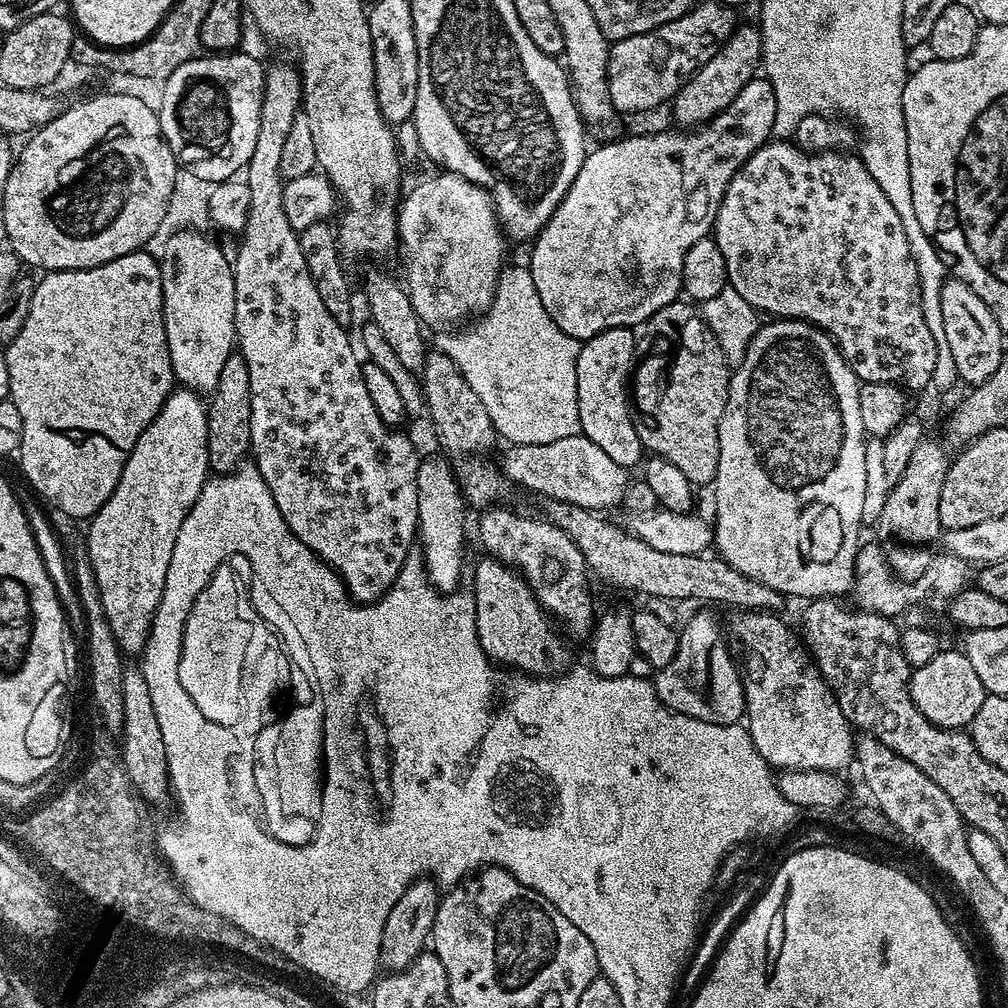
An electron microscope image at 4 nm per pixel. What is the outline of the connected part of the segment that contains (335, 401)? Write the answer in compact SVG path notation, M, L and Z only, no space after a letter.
M276 64L269 67L264 74L264 97L262 98L262 122L258 126L258 142L254 146L254 154L250 154L250 162L246 169L246 183L249 188L250 204L248 221L243 232L239 233L240 249L234 252L232 273L234 274L234 322L236 323L236 342L239 355L244 357L246 370L250 370L250 449L251 459L262 474L266 486L270 486L270 494L274 494L274 502L290 530L304 543L314 555L329 564L337 572L348 590L349 596L358 604L374 604L385 596L395 584L409 552L413 549L418 536L418 466L422 459L421 453L416 453L412 440L403 436L403 431L393 430L382 422L378 410L374 410L374 402L370 402L370 393L366 391L366 382L360 373L362 361L354 356L348 341L349 333L345 325L339 324L326 310L318 289L314 287L314 278L310 278L310 270L306 270L306 258L302 258L300 234L290 226L286 218L286 210L282 206L282 194L285 181L280 175L282 166L282 146L286 146L286 137L290 135L290 126L294 126L294 118L301 115L304 102L304 87L300 81L299 71L288 64Z

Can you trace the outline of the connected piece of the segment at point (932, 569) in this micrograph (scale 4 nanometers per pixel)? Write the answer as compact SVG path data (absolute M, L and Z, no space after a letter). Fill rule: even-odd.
M864 542L861 543L860 550L856 553L856 578L852 582L850 596L856 599L857 609L877 612L879 616L900 618L909 608L924 602L927 596L940 595L951 598L963 592L970 584L968 572L970 572L970 565L962 558L936 554L933 555L930 566L926 566L926 570L917 580L902 580L893 572L892 565L879 543Z

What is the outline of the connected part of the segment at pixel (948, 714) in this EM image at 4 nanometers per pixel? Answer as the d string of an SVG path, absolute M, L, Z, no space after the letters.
M941 650L931 662L926 662L926 666L912 669L912 677L908 679L908 693L914 706L922 710L927 720L939 728L961 730L971 725L974 714L978 714L986 695L982 678L978 678L974 665L970 663L970 658L966 658L963 650Z

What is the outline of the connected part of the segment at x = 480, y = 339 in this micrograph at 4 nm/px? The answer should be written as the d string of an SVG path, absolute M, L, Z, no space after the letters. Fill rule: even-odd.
M505 267L484 314L473 328L465 332L448 330L437 335L440 337L435 347L452 358L454 366L462 370L466 382L475 387L478 398L482 398L482 406L489 408L493 417L498 418L499 435L520 436L516 438L522 444L545 444L558 442L558 438L581 435L576 369L581 341L570 338L570 334L562 334L562 330L554 326L550 314L546 314L546 306L542 306L542 298L538 298L538 290L534 290L534 278L527 267Z

